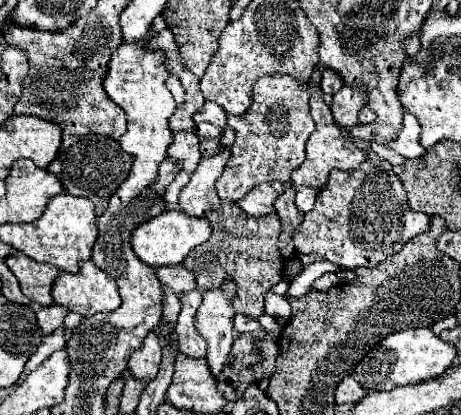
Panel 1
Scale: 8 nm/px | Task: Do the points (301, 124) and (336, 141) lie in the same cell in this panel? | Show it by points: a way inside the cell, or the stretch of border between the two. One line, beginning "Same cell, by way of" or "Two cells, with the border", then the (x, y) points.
Two cells, with the border (291, 181), (292, 172), (299, 168), (305, 160), (306, 142), (312, 135), (312, 132), (315, 132), (315, 122), (309, 109), (311, 96), (309, 83)

